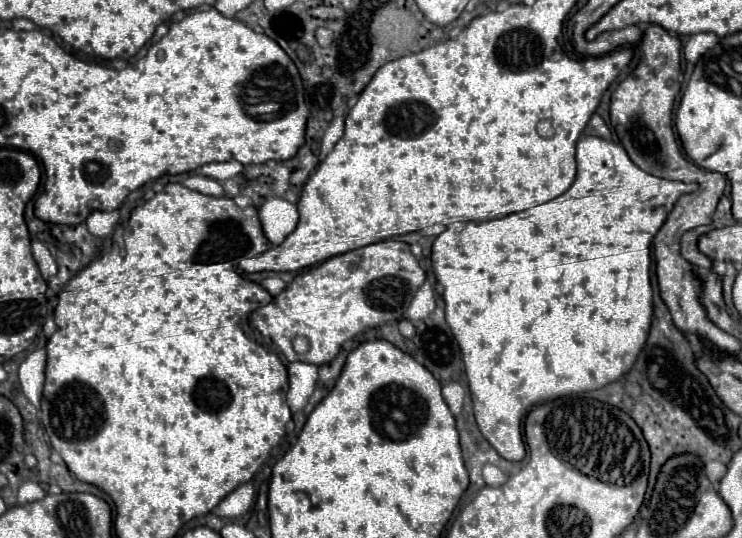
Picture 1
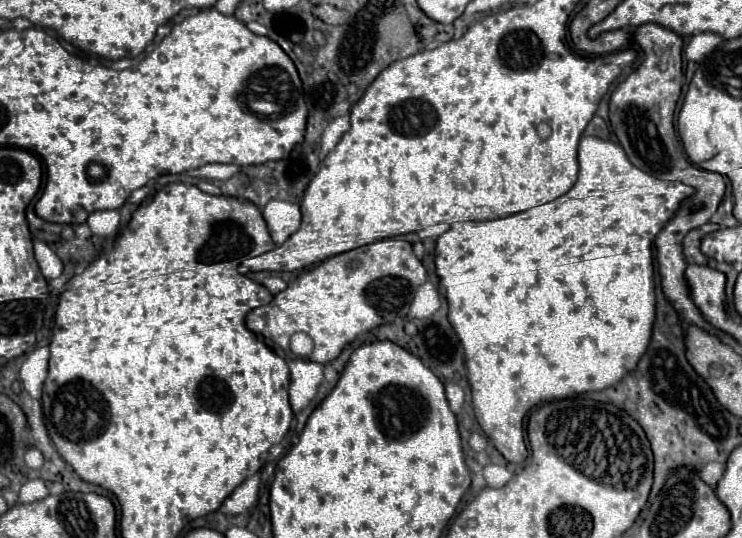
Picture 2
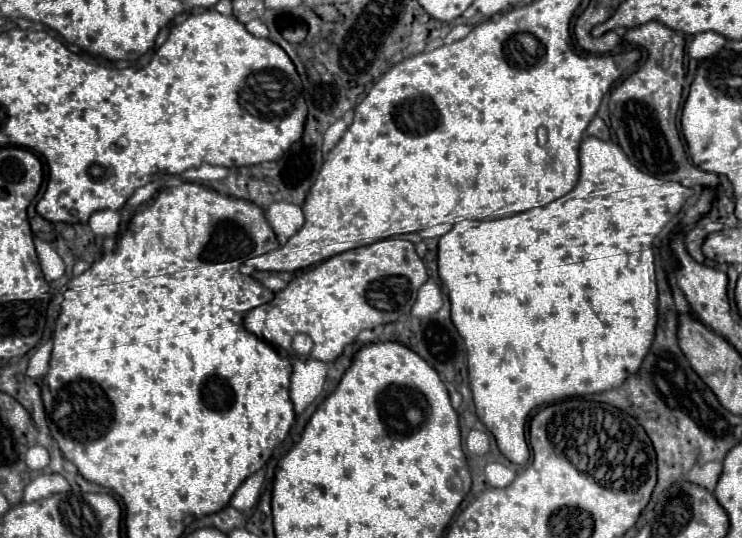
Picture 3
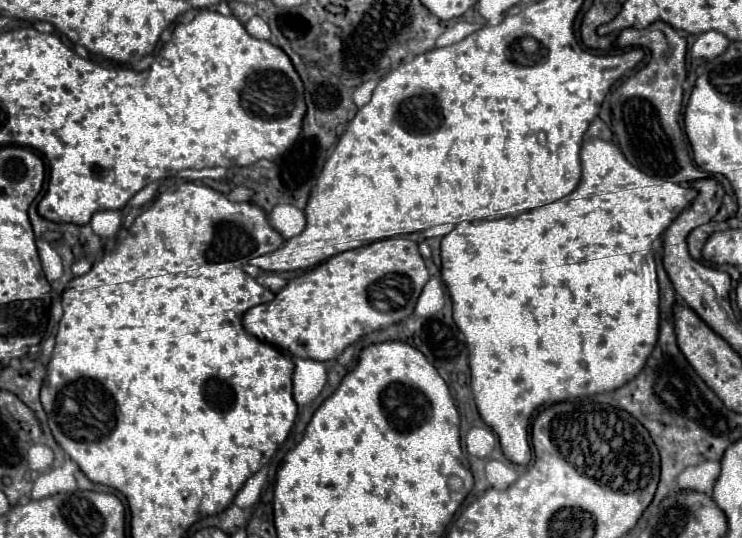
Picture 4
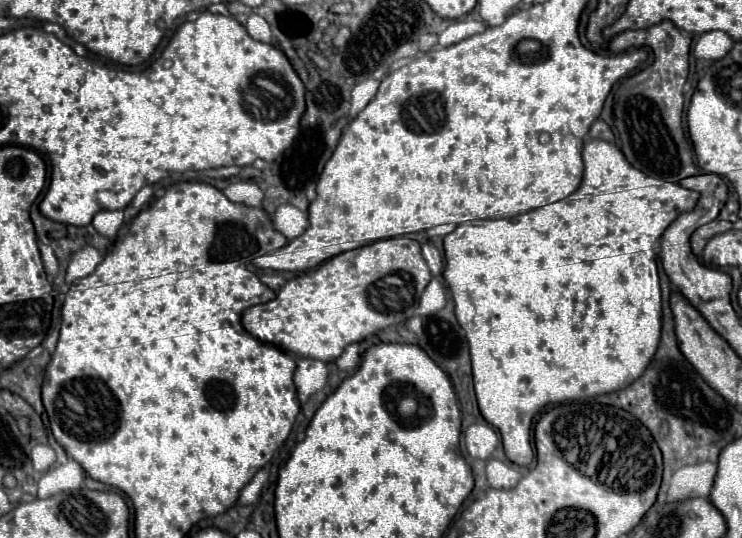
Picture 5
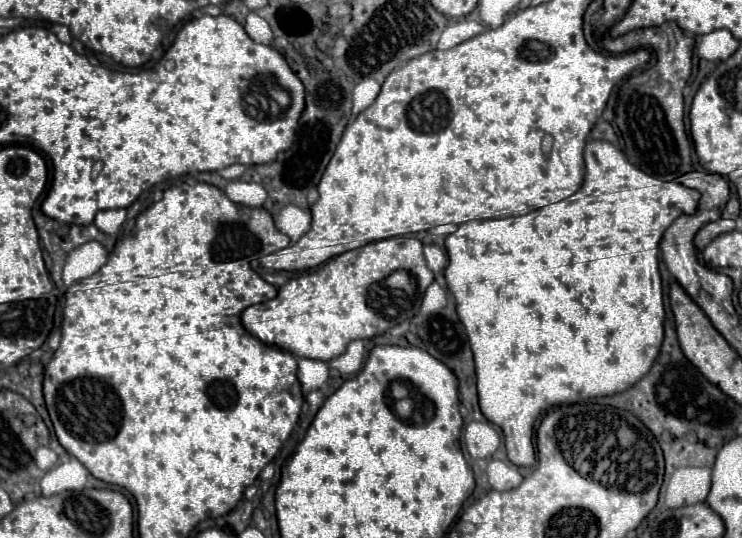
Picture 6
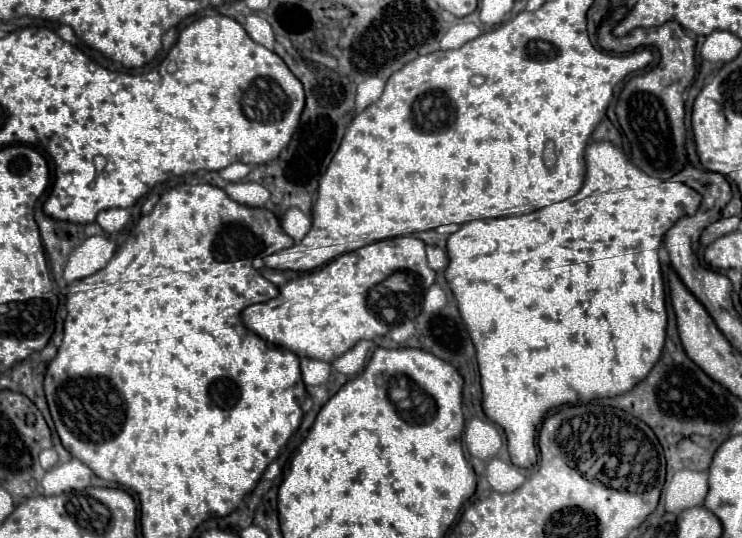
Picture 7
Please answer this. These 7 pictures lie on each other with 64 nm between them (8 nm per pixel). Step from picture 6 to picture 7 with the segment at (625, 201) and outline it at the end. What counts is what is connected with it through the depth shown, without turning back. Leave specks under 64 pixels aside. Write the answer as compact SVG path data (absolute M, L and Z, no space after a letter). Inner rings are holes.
M590 142L586 146L586 180L582 190L564 200L550 204L546 208L540 208L536 212L524 214L524 216L510 216L510 218L492 218L492 220L472 220L460 226L458 232L454 232L448 238L448 258L450 264L446 268L446 280L450 290L454 292L454 298L458 300L460 316L470 332L470 338L476 348L478 356L478 368L480 368L480 380L482 380L482 408L488 420L496 422L504 428L508 438L508 452L510 460L518 468L532 468L538 460L536 452L536 426L544 420L546 412L550 408L562 406L562 404L578 404L578 402L590 402L594 398L612 398L630 392L646 374L654 368L662 354L662 346L666 340L666 300L664 300L664 280L660 272L658 262L658 250L664 240L664 234L678 222L680 216L684 216L684 210L692 210L692 214L700 206L700 194L692 190L690 186L674 180L658 180L642 170L638 170L626 154L616 148L612 142Z

